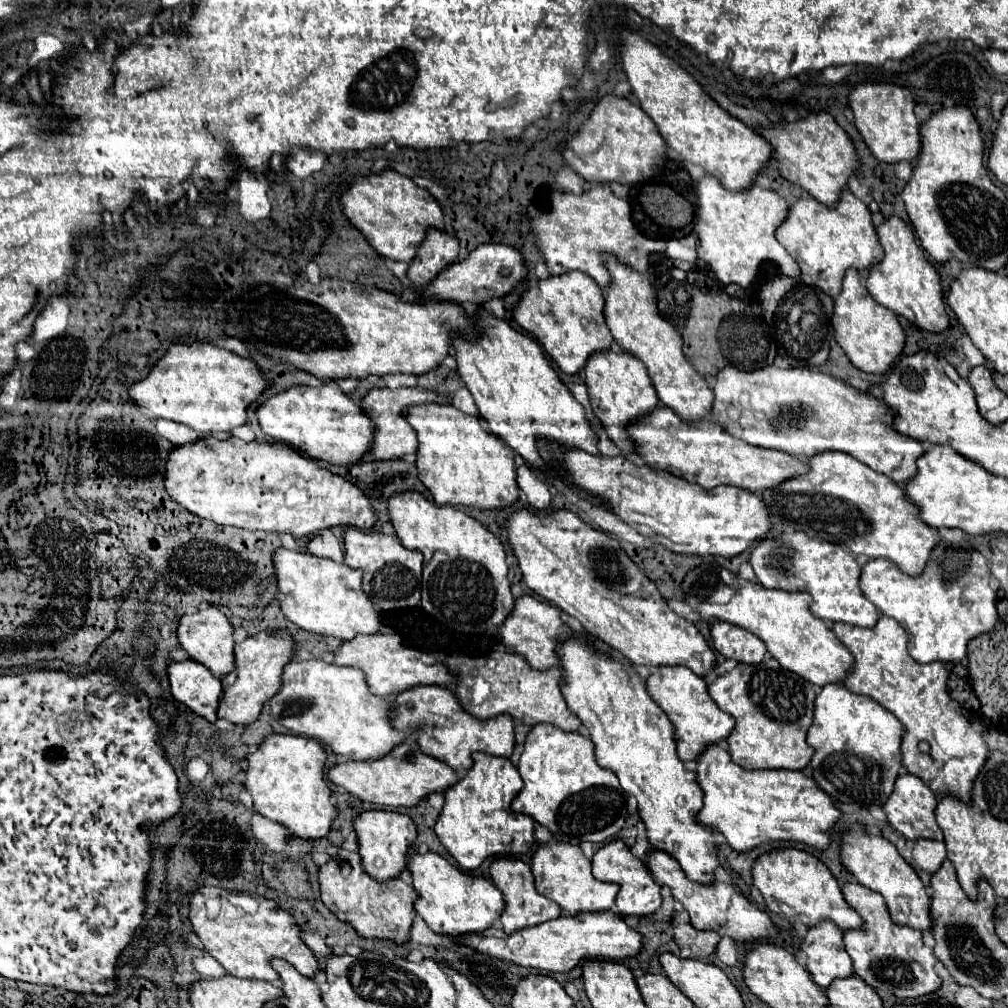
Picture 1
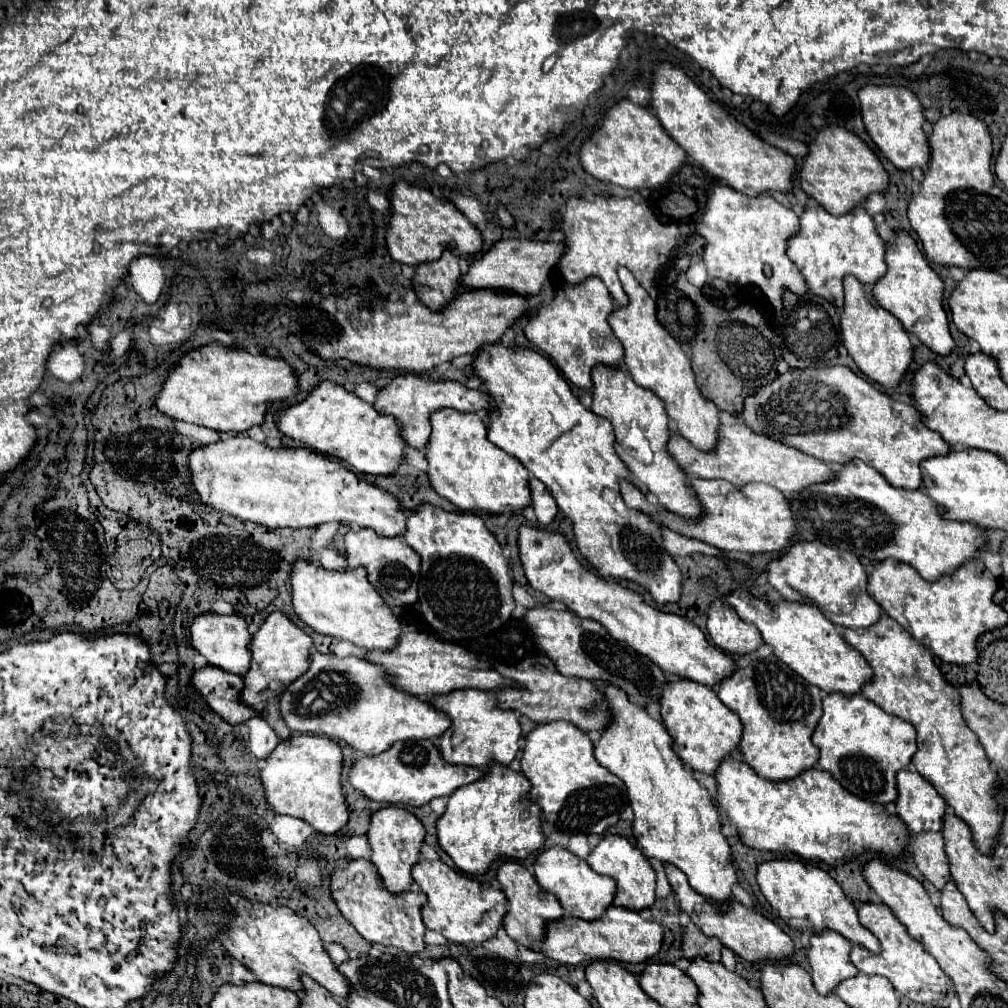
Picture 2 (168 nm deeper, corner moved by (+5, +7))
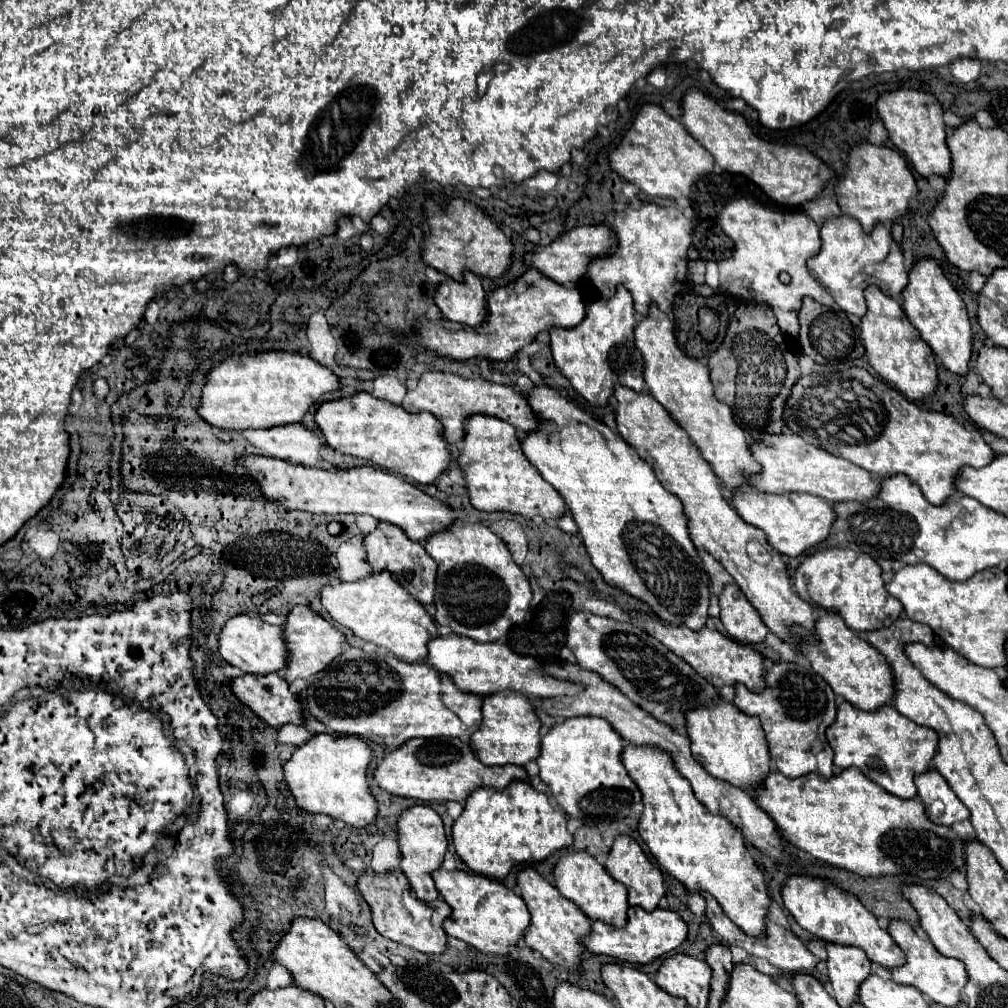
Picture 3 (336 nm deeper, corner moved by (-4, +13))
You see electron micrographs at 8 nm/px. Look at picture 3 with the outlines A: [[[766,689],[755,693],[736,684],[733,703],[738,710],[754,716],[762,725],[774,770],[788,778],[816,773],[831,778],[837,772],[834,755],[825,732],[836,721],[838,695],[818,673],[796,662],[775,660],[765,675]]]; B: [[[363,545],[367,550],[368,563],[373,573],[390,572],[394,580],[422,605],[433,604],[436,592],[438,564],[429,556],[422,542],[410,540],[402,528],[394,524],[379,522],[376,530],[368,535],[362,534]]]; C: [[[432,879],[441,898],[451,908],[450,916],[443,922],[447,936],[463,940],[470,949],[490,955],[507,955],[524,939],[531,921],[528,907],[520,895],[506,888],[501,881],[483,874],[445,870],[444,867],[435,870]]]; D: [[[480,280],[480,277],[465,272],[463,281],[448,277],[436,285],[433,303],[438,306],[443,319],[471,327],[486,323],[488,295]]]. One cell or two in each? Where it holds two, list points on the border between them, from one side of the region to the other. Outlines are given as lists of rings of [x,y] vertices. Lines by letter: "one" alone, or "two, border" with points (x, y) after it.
A: one
B: one
C: one
D: one

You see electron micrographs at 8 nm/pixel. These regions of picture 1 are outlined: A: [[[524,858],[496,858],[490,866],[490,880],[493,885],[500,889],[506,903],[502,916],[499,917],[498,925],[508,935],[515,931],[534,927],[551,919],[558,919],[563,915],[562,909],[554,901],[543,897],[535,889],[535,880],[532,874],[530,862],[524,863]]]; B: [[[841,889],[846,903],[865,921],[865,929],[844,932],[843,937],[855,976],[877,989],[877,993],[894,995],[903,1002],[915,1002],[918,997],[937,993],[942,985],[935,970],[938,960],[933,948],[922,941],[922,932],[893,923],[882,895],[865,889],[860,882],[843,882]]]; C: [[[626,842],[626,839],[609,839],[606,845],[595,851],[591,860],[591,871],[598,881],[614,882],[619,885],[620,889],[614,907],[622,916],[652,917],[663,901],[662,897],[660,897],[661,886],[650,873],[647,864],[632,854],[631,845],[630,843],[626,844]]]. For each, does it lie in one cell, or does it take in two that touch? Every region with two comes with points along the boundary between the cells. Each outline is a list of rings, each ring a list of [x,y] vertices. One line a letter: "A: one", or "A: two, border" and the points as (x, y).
A: one
B: one
C: one

